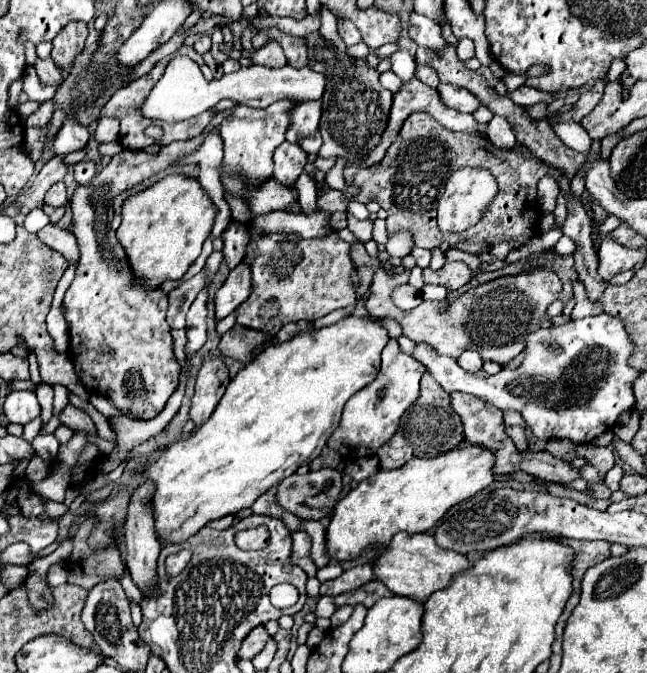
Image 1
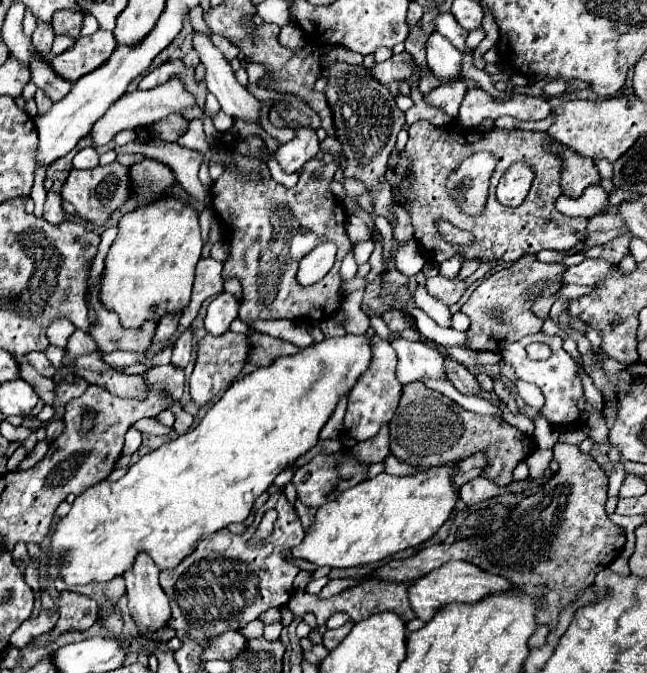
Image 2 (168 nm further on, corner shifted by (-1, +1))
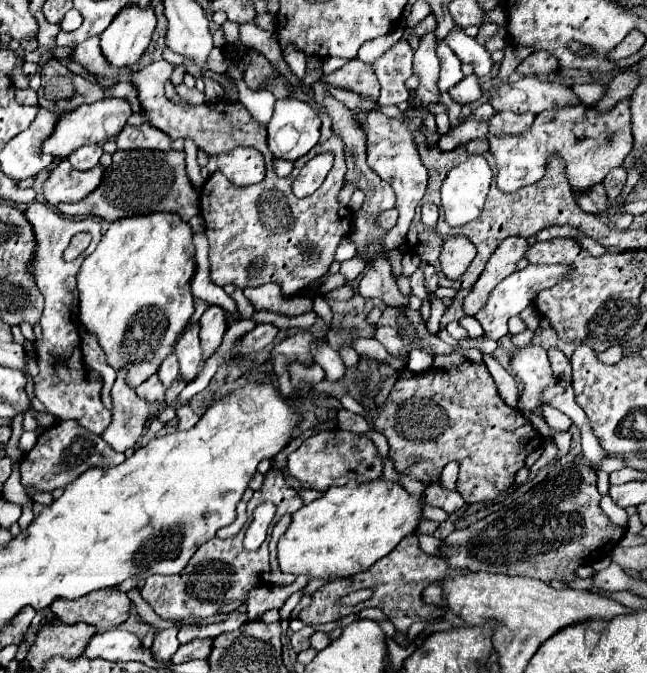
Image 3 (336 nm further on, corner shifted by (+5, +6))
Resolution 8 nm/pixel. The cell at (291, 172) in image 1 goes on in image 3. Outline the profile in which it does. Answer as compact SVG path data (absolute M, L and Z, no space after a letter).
M277 100L275 114L267 126L269 150L285 160L297 160L319 140L321 120L301 100Z

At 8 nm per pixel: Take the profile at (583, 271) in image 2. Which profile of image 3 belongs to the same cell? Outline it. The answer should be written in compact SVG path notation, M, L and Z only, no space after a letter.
M529 264L527 268L515 272L509 278L505 278L503 282L499 282L495 286L495 290L491 292L485 310L481 310L481 314L475 316L485 330L485 336L493 338L493 340L499 340L501 336L505 336L507 334L507 320L511 316L517 316L525 306L529 306L541 290L555 286L555 284L563 282L565 278L569 280L571 276L573 276L573 266L569 266L569 264Z

